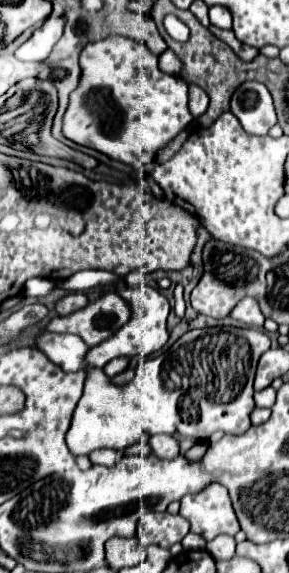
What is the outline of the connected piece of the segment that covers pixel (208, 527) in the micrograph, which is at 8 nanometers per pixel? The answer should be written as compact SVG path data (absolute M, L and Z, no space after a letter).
M209 484L199 494L183 496L179 514L189 520L191 532L205 540L213 540L219 534L235 536L239 532L231 498L227 496L227 488L221 484Z

